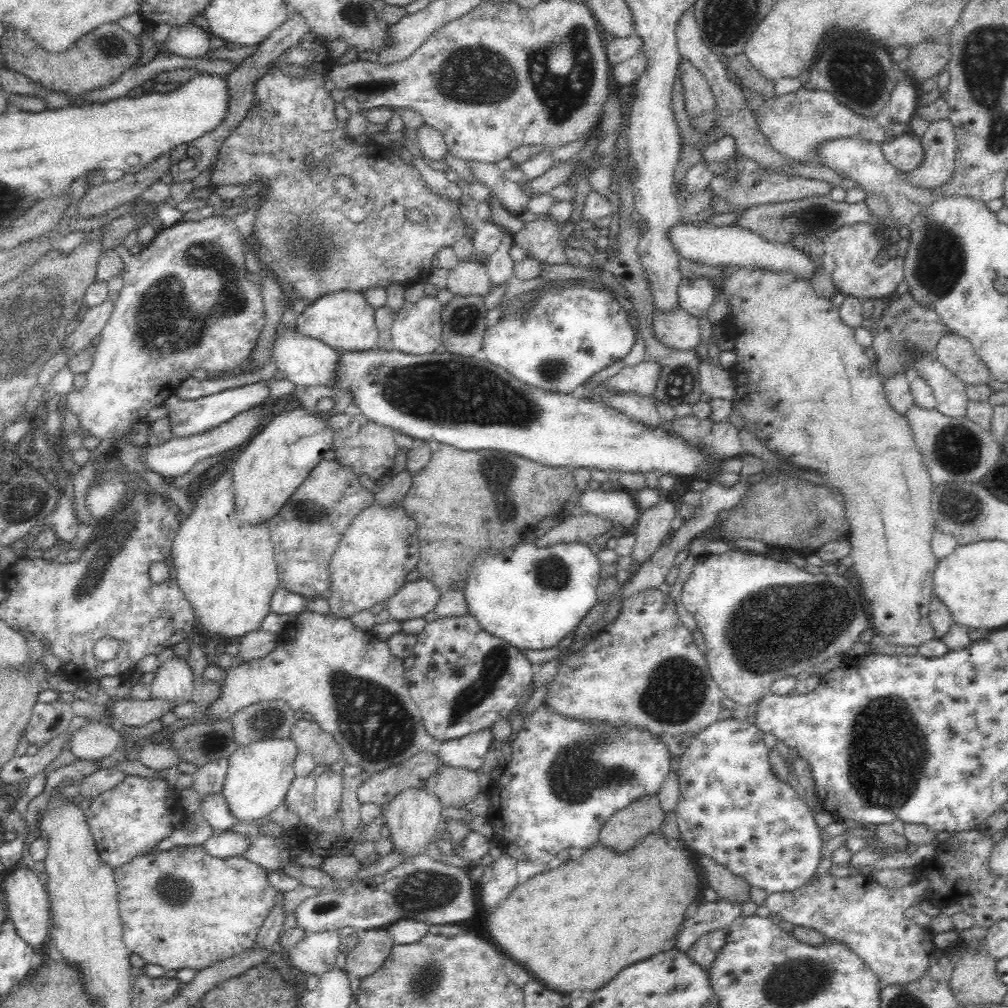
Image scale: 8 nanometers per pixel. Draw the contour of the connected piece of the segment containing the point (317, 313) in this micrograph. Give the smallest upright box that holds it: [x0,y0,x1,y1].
[297,290,378,351]

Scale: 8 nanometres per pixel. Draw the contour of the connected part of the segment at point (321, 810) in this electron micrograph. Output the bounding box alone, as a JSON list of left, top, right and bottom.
[314,768,343,819]

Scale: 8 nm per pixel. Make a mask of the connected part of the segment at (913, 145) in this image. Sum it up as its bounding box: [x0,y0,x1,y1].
[879,132,924,172]

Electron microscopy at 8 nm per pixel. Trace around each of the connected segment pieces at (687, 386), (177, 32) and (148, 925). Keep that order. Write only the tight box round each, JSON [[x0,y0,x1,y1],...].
[[637,316,702,406],[165,25,211,57],[113,845,278,971]]

